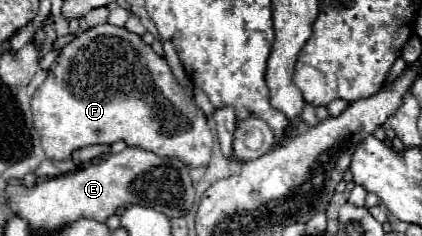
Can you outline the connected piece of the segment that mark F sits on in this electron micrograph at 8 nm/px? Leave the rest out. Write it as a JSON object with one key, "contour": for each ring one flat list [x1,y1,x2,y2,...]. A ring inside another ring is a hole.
{"contour":[[108,23,96,25,62,47,44,85,32,97,32,113,46,157,52,161,70,159,72,151,86,145,112,145,124,141,128,147,140,147,160,157,176,157,186,167,206,167,210,163,214,139,206,115,192,99,192,91,176,81,164,57,158,57,142,37,124,27]]}

